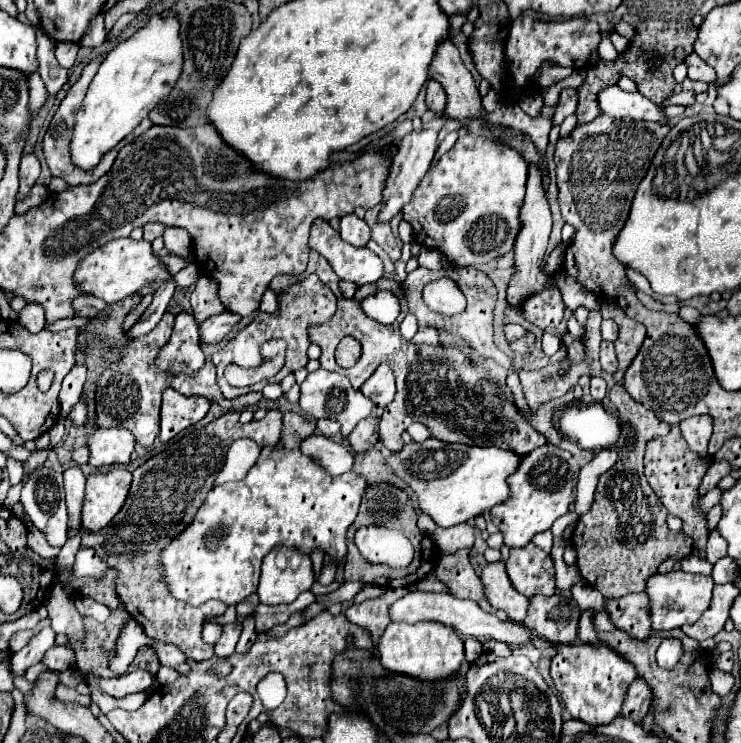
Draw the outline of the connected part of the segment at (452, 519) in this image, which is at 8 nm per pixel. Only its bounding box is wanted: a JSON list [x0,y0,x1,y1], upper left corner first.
[390,439,522,527]

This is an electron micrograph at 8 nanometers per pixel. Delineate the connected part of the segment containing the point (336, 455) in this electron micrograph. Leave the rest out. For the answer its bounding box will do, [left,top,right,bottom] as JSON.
[300,435,352,475]

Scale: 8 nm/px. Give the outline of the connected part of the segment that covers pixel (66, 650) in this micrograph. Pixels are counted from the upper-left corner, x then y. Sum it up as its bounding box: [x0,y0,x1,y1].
[42,645,76,671]

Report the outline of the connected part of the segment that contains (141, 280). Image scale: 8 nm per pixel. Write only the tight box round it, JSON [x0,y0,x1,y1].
[74,239,170,305]

